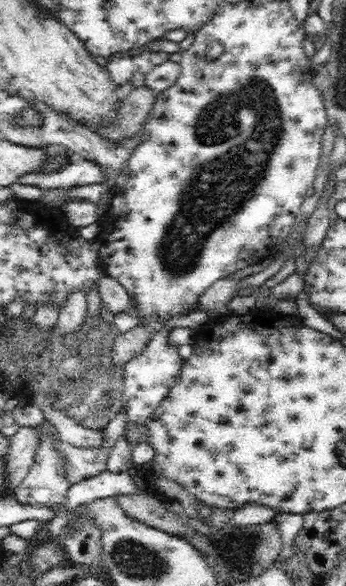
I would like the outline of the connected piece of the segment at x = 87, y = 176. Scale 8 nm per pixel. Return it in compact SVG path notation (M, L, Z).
M74 158L72 162L68 162L66 166L57 171L47 173L32 171L17 178L17 182L38 186L43 191L48 188L65 189L87 184L100 184L103 182L104 175L103 168L97 162Z

